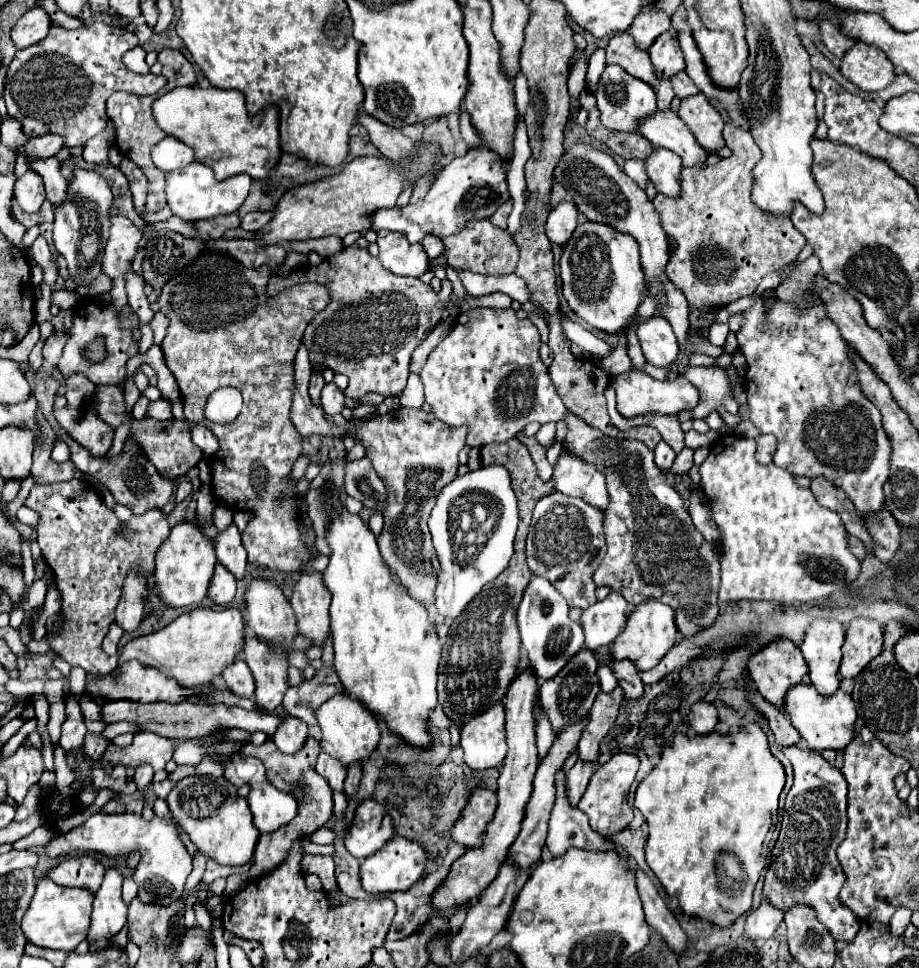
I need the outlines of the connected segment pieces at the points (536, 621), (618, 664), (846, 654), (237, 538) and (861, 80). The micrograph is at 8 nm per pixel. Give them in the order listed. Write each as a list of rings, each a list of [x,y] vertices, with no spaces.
[[[534,575],[524,591],[524,597],[518,605],[518,627],[522,635],[522,647],[528,655],[530,667],[536,671],[540,679],[554,677],[560,667],[568,663],[572,655],[576,655],[584,645],[584,631],[570,617],[570,607],[564,597],[544,579]]]
[[[610,651],[604,653],[602,661],[614,669],[614,675],[616,675],[618,685],[622,687],[626,699],[636,699],[636,697],[642,695],[642,681],[638,677],[638,669],[636,667],[632,667],[628,661],[614,661],[610,657]]]
[[[854,619],[842,647],[840,677],[856,677],[882,651],[882,625],[874,619]]]
[[[230,523],[224,531],[218,533],[218,537],[216,537],[216,557],[238,579],[244,577],[248,561],[246,561],[246,549],[242,547],[242,535],[240,535],[236,523]]]
[[[856,43],[856,49],[844,55],[840,73],[868,93],[882,91],[896,79],[892,61],[888,61],[888,57],[880,53],[880,49],[872,49],[872,45],[860,43]]]

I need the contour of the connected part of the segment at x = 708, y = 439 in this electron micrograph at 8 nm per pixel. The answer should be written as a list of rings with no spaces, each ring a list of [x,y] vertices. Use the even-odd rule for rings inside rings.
[[[691,429],[684,435],[685,445],[693,450],[702,446],[710,447],[712,443],[715,443],[718,439],[719,434],[713,430],[709,430],[705,434],[700,434],[694,429]]]

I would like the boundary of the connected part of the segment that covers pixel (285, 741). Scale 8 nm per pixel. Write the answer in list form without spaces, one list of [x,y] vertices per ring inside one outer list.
[[[284,717],[280,729],[272,735],[276,747],[282,753],[296,753],[304,747],[304,741],[308,739],[308,727],[298,717]]]

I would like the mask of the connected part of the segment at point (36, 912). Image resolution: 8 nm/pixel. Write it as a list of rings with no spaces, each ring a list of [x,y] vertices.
[[[48,877],[38,879],[36,893],[32,897],[32,903],[28,907],[28,913],[22,921],[22,931],[26,939],[38,947],[48,949],[62,949],[62,951],[74,951],[82,939],[86,939],[90,931],[90,915],[92,915],[92,897],[88,889],[78,887],[62,887],[50,881]]]

